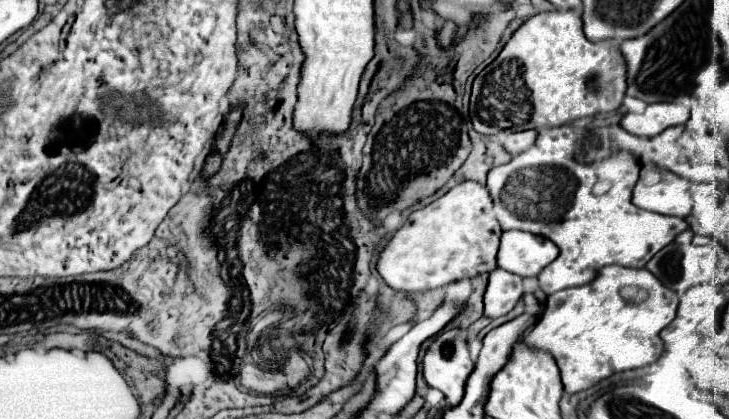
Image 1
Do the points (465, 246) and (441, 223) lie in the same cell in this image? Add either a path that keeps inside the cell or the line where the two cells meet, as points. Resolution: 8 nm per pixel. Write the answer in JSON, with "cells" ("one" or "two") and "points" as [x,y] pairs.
{"cells":"one","points":[[450,239]]}

